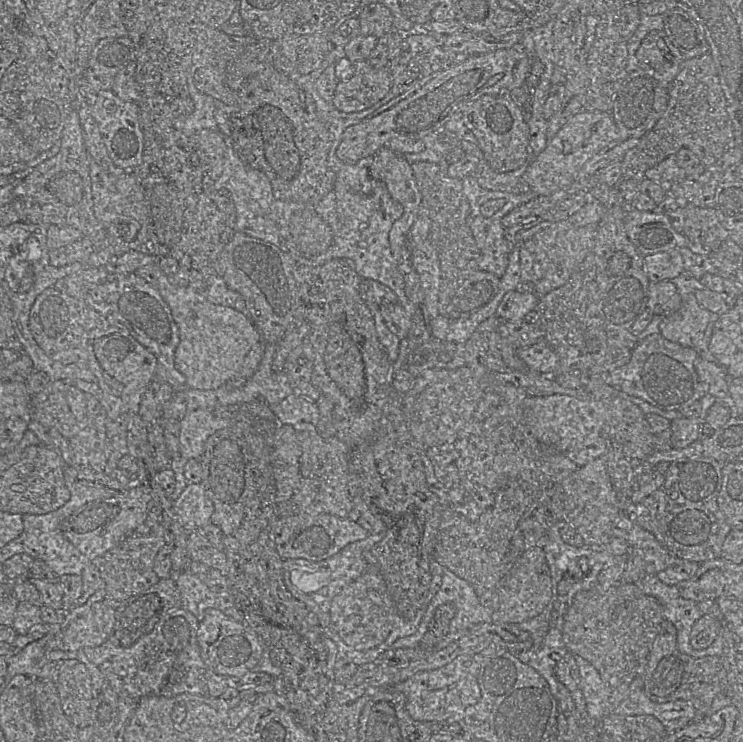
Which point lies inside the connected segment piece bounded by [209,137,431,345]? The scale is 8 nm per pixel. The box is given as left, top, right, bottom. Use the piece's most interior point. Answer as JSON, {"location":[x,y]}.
{"location":[353,221]}

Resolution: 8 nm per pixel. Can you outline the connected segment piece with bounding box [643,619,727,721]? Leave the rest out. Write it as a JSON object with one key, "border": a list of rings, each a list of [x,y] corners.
{"border":[[[664,619],[660,631],[656,636],[646,662],[643,690],[646,696],[656,703],[667,703],[676,700],[685,700],[693,704],[696,710],[694,721],[703,720],[712,713],[710,708],[714,698],[727,689],[727,671],[725,670],[722,658],[719,656],[692,657],[679,651],[677,647],[677,631],[675,626]]]}

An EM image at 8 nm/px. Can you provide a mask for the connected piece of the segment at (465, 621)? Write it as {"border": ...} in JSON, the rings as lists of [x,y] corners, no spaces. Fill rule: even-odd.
{"border":[[[446,567],[442,571],[441,586],[429,602],[424,619],[430,620],[438,607],[445,603],[453,603],[456,607],[452,629],[470,634],[474,625],[492,622],[492,608],[483,606],[472,585]]]}

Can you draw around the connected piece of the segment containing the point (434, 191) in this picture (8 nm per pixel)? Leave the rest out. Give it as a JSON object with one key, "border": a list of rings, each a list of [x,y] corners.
{"border":[[[416,162],[411,165],[416,184],[422,195],[422,204],[429,210],[430,241],[438,253],[441,267],[439,313],[447,317],[451,312],[452,299],[462,283],[478,270],[480,250],[467,224],[470,205],[463,193],[462,179],[444,174],[439,164]]]}

